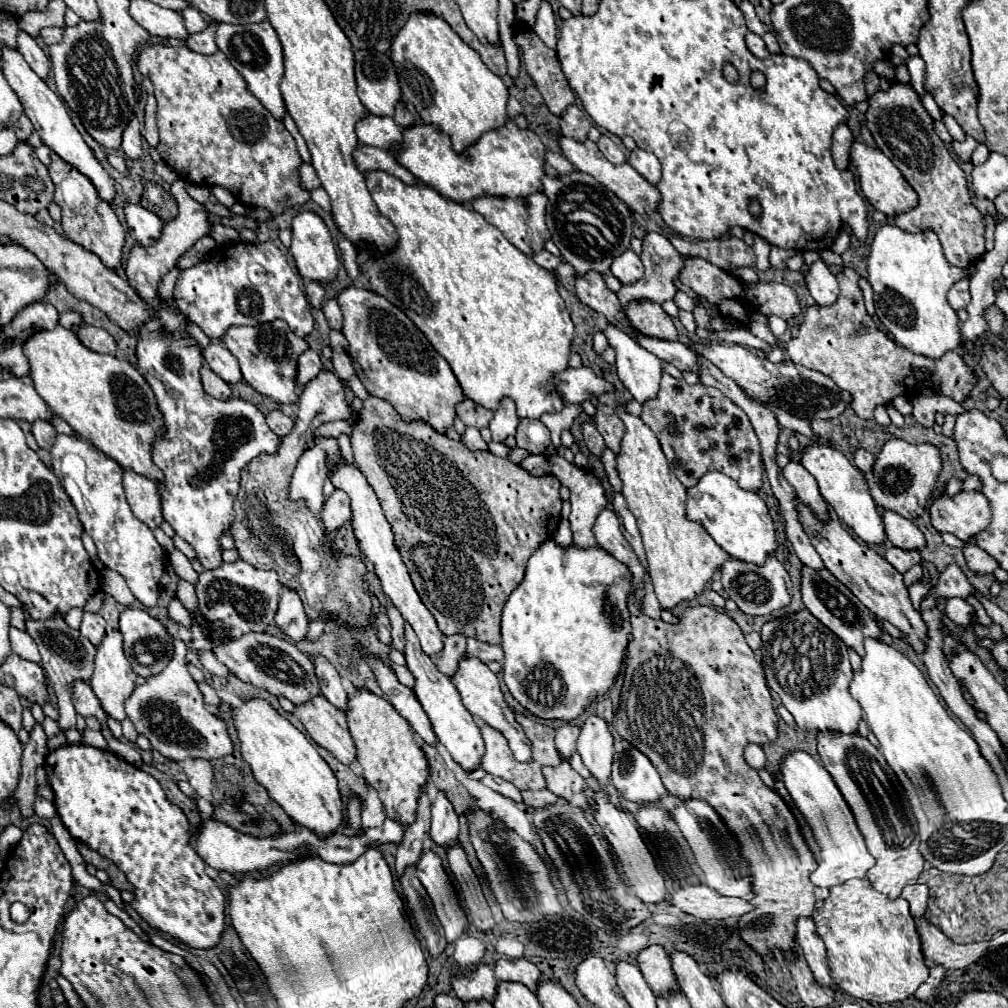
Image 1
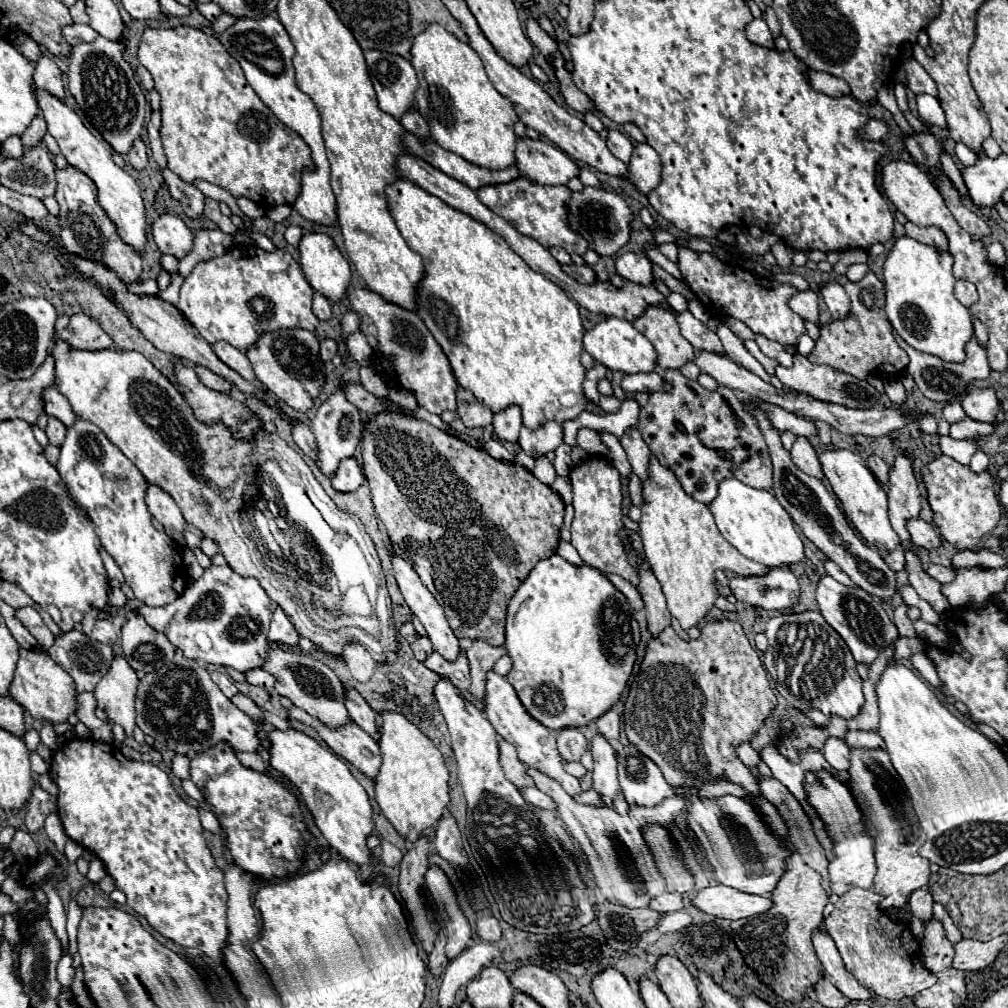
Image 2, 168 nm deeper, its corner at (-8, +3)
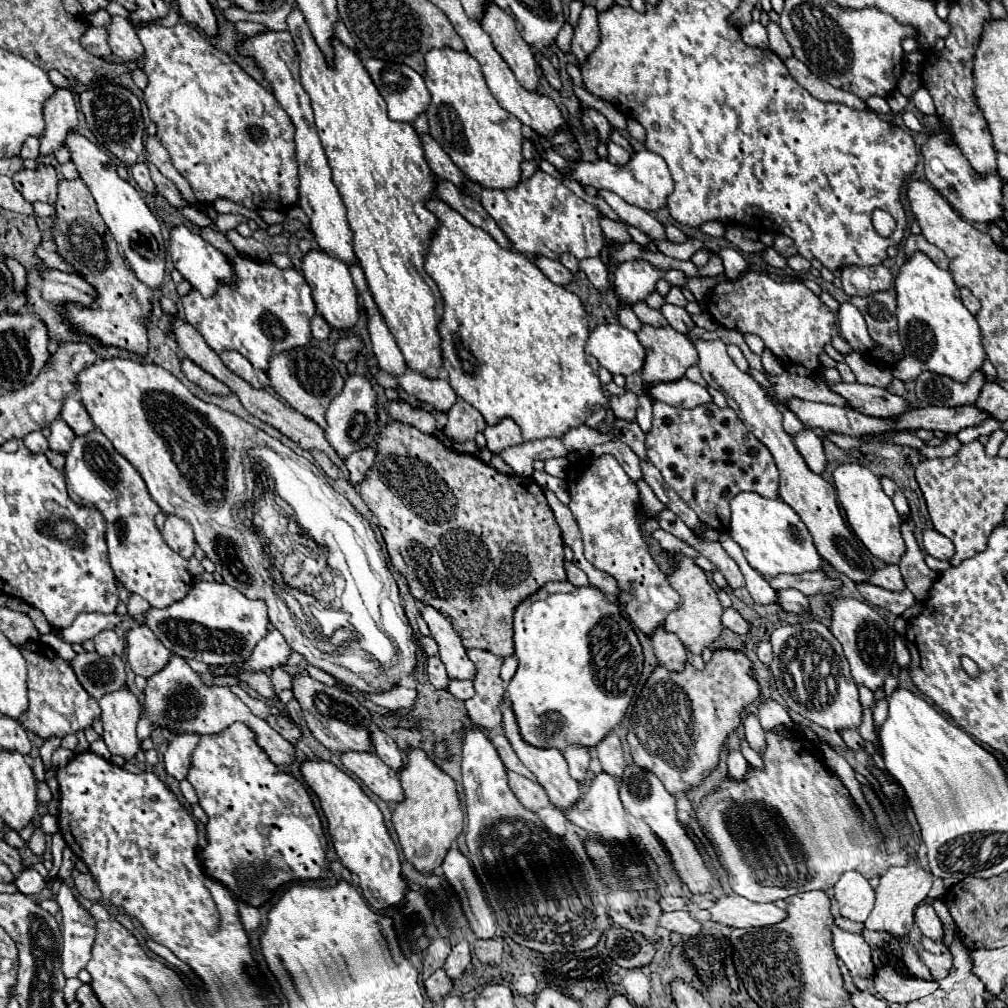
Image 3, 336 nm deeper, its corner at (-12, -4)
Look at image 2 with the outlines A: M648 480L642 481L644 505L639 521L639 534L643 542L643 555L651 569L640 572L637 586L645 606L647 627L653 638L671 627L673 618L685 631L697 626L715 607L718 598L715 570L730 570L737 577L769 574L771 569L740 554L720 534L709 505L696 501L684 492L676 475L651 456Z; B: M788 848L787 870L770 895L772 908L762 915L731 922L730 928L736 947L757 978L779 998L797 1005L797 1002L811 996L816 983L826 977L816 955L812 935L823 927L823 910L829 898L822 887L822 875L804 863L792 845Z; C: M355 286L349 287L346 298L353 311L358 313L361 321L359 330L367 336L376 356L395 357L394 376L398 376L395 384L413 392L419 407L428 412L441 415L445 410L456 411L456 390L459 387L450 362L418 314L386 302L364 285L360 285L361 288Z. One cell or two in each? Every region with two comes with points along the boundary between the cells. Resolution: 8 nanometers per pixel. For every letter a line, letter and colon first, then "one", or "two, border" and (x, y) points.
A: two, border (651, 568), (651, 572), (659, 583), (665, 598), (667, 610), (673, 617)
B: one
C: one

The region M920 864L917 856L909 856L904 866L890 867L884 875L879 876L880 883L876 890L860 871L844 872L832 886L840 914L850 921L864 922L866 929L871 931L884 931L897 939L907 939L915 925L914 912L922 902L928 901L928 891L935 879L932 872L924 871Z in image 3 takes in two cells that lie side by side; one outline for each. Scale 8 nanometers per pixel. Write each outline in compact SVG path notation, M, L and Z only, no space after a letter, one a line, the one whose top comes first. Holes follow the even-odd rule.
M909 856L904 866L892 866L884 875L879 876L878 887L875 890L875 905L864 925L871 931L886 932L897 939L907 939L915 925L914 912L922 902L928 901L928 891L934 882L931 871L924 871L917 856Z
M852 870L844 872L832 887L842 917L866 922L875 905L875 889L870 885L870 880L860 871Z

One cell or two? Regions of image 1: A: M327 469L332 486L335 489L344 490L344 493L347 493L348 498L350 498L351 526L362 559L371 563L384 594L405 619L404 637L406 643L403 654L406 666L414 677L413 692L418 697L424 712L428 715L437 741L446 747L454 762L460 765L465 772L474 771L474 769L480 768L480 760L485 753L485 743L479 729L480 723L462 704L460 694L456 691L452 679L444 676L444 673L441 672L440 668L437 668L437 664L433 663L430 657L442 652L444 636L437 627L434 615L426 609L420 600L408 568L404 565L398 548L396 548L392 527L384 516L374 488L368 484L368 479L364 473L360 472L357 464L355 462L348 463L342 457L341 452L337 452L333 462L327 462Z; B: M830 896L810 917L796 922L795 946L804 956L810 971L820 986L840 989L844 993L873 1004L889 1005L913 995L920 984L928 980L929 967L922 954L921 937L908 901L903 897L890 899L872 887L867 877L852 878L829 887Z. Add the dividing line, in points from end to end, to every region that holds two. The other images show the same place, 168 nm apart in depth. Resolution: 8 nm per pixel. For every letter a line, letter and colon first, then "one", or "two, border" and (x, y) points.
A: two, border (405, 622), (411, 626), (420, 647), (429, 656)
B: two, border (811, 915), (815, 930), (825, 946), (825, 961), (829, 975), (837, 988)

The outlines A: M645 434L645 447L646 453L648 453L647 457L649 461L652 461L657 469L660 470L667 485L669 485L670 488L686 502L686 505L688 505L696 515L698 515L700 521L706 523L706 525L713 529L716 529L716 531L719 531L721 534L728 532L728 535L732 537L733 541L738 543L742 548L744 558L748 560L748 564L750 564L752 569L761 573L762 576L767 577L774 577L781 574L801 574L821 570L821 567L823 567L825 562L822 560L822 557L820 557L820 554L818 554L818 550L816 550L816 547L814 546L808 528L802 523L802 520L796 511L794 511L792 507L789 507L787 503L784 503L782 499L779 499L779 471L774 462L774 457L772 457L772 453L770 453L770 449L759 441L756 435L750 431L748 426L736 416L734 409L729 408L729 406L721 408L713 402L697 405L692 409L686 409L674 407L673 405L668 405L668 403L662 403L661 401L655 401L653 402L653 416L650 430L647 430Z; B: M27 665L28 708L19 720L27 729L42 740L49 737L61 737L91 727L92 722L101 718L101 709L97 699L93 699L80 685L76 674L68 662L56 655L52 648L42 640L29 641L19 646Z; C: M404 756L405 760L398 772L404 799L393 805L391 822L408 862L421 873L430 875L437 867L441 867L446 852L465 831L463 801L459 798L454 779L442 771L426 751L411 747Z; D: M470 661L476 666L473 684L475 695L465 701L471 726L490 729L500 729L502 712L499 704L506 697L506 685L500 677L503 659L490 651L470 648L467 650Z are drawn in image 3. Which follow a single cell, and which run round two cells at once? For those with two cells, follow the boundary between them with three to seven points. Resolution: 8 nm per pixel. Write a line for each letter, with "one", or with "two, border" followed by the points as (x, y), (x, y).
A: two, border (778, 498), (766, 498), (753, 491), (739, 491), (728, 503), (730, 509), (728, 531)
B: one
C: one
D: one

